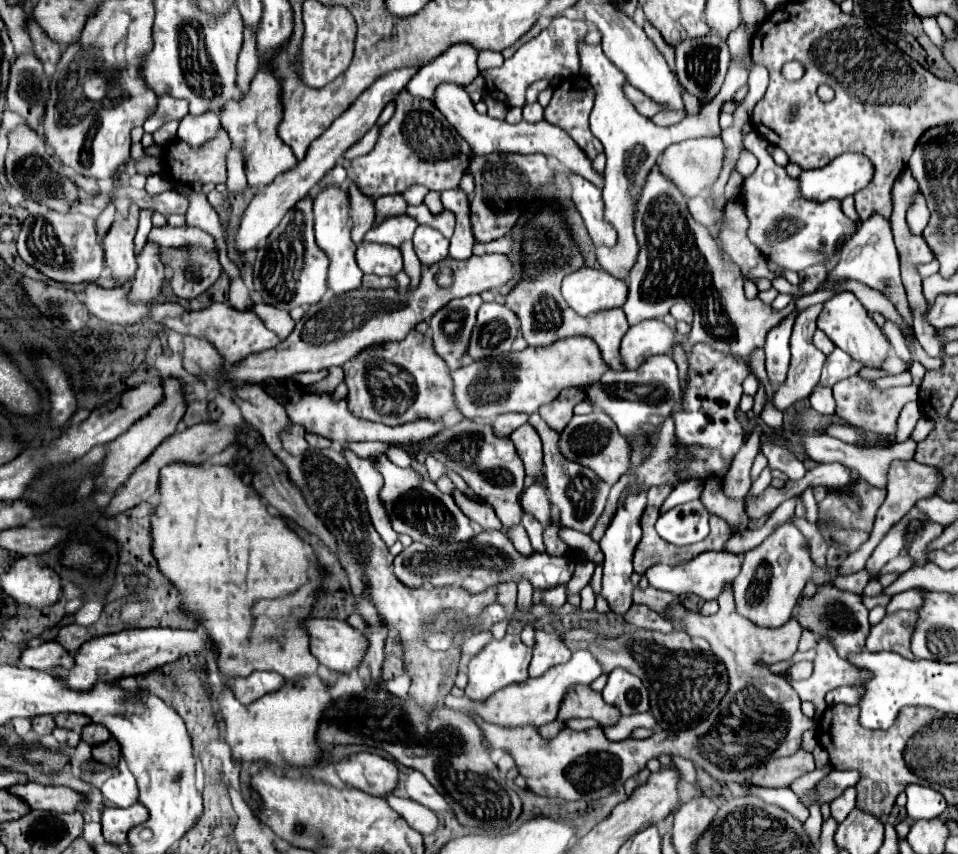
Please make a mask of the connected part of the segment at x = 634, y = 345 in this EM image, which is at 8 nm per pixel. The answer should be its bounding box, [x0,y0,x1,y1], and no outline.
[622,320,676,370]

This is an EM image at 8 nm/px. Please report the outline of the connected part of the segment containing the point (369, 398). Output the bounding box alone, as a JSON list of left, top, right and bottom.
[342,330,454,426]

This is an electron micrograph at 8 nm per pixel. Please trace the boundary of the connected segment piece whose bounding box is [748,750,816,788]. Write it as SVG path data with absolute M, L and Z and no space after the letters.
M800 750L788 758L774 758L774 760L764 762L750 776L748 784L760 786L760 788L786 788L798 776L802 776L814 768L816 768L816 764L814 764L812 754L806 750Z

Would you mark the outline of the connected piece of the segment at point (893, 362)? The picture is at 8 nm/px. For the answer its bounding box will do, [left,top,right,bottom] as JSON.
[882,356,910,374]

